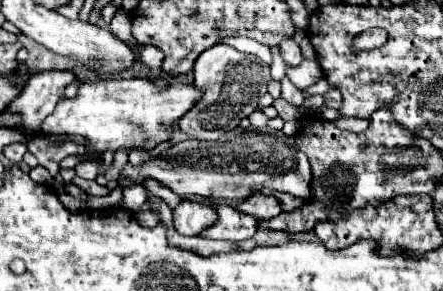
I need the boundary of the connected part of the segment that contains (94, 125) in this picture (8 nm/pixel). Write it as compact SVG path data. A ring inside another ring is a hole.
M133 77L133 79L99 79L99 81L87 81L79 87L79 95L73 99L61 99L55 107L55 113L51 113L43 123L41 123L41 131L45 131L45 135L63 135L63 133L71 133L71 135L81 135L85 139L89 139L89 147L77 147L77 143L49 143L49 139L33 139L33 143L27 143L27 149L37 157L39 165L43 165L53 177L59 173L59 161L67 155L75 155L81 151L97 151L97 153L105 153L105 151L117 151L117 149L133 149L133 147L141 147L141 149L153 149L155 145L159 145L161 141L171 139L169 127L183 117L193 105L195 101L201 97L201 91L195 89L193 85L169 85L169 87L157 87L147 79L141 77Z

